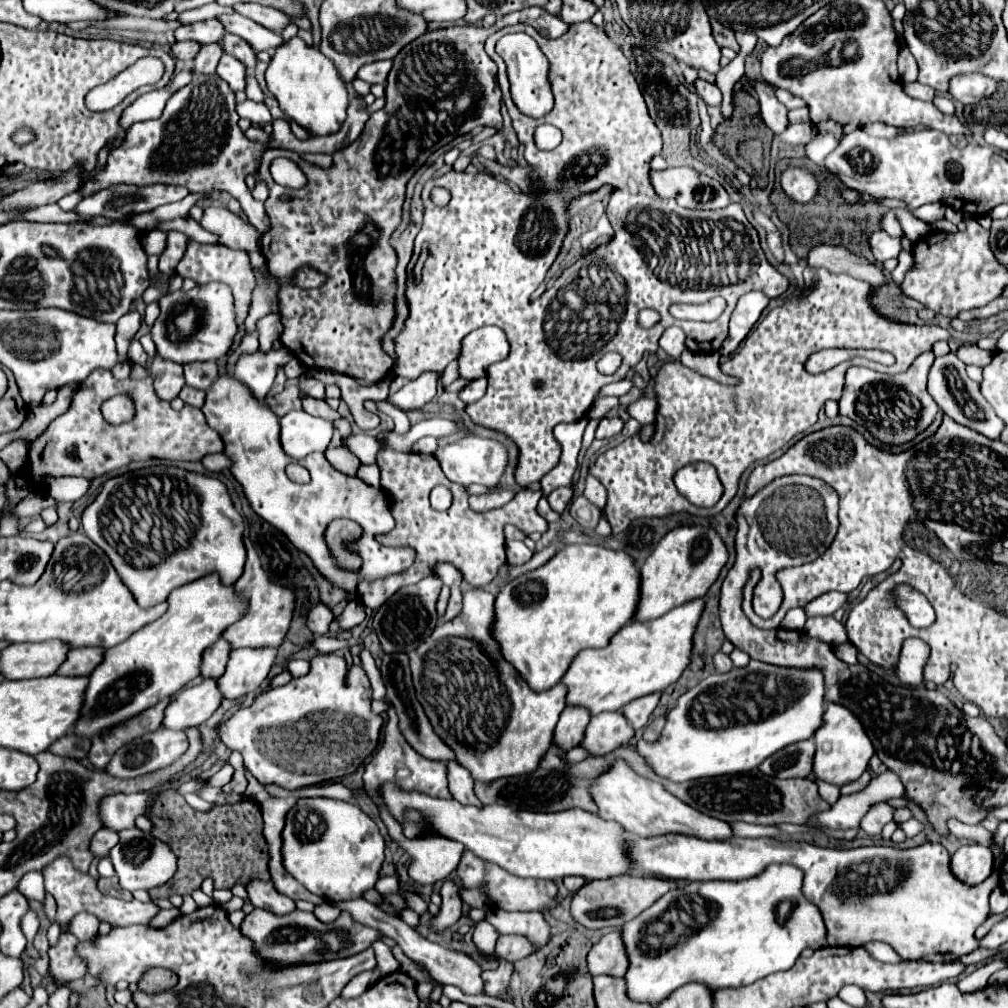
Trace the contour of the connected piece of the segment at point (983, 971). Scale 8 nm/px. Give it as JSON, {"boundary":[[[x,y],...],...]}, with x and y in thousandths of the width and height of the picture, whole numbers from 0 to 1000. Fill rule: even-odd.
{"boundary":[[[988,950],[988,952],[980,954],[980,956],[976,956],[974,960],[970,960],[966,966],[960,966],[960,968],[952,970],[952,972],[948,974],[948,978],[950,978],[950,982],[952,982],[952,984],[956,984],[956,986],[970,984],[970,982],[974,982],[974,980],[978,978],[980,970],[982,970],[988,962],[998,959],[999,956],[996,952],[994,952],[994,950]]]}

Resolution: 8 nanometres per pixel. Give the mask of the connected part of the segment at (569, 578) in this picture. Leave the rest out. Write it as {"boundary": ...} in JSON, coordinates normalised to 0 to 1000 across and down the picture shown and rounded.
{"boundary":[[[587,540],[560,542],[540,562],[520,567],[504,577],[492,593],[490,633],[494,635],[500,653],[516,667],[516,671],[530,683],[542,685],[558,675],[571,649],[579,643],[597,643],[605,633],[629,615],[635,597],[635,567],[631,558],[621,548],[603,546]]]}

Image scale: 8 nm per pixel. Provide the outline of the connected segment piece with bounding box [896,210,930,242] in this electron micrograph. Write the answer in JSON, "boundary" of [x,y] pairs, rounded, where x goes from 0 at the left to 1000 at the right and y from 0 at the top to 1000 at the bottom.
{"boundary":[[[889,208],[891,216],[893,216],[893,222],[895,222],[895,228],[899,234],[905,236],[905,240],[909,240],[915,232],[919,232],[923,228],[923,224],[911,216],[907,216],[903,210],[899,208]]]}

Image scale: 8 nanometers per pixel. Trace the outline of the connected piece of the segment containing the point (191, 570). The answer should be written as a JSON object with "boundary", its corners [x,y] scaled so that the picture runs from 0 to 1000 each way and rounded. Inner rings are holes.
{"boundary":[[[171,464],[171,466],[175,466],[175,474],[183,476],[192,486],[192,492],[198,496],[198,522],[188,532],[188,538],[187,538],[185,544],[179,544],[179,546],[167,550],[165,554],[161,554],[153,562],[147,562],[147,563],[129,562],[123,556],[123,552],[113,542],[109,542],[101,532],[99,508],[101,508],[107,492],[115,486],[115,482],[113,482],[113,478],[117,478],[115,474],[105,476],[101,480],[101,486],[95,492],[95,496],[81,508],[81,526],[83,526],[83,530],[89,536],[93,536],[107,550],[107,554],[111,556],[111,562],[115,563],[119,573],[125,577],[125,581],[131,585],[133,593],[137,595],[137,599],[141,603],[149,603],[149,601],[153,601],[157,597],[163,597],[173,583],[177,583],[181,579],[187,579],[187,577],[192,577],[196,571],[204,571],[204,569],[208,569],[212,565],[216,565],[222,579],[232,579],[240,571],[242,558],[244,558],[244,544],[242,544],[242,536],[240,536],[242,516],[234,508],[234,504],[232,504],[232,500],[228,496],[228,490],[224,486],[224,480],[218,478],[216,474],[208,474],[204,470],[185,468],[185,466],[179,466],[179,464]]]}

